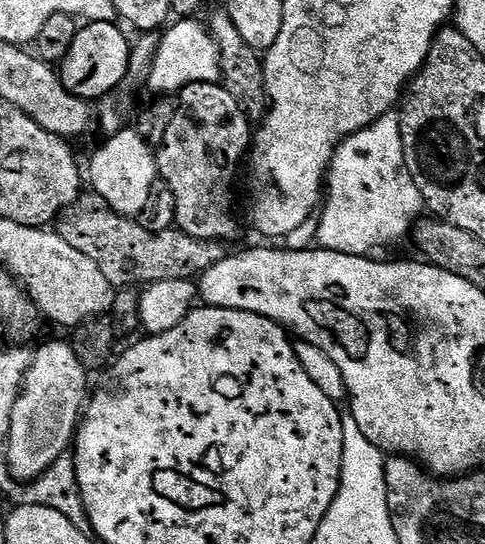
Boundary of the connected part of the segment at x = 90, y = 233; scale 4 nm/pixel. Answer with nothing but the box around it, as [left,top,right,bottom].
[54,193,230,288]

